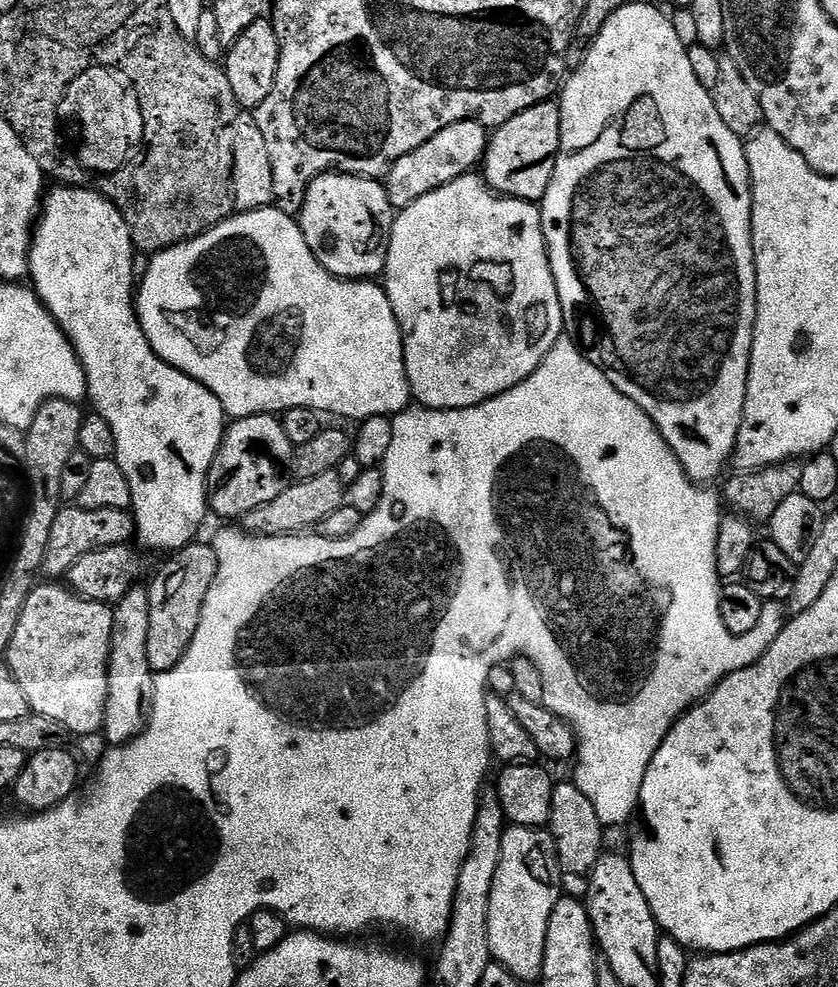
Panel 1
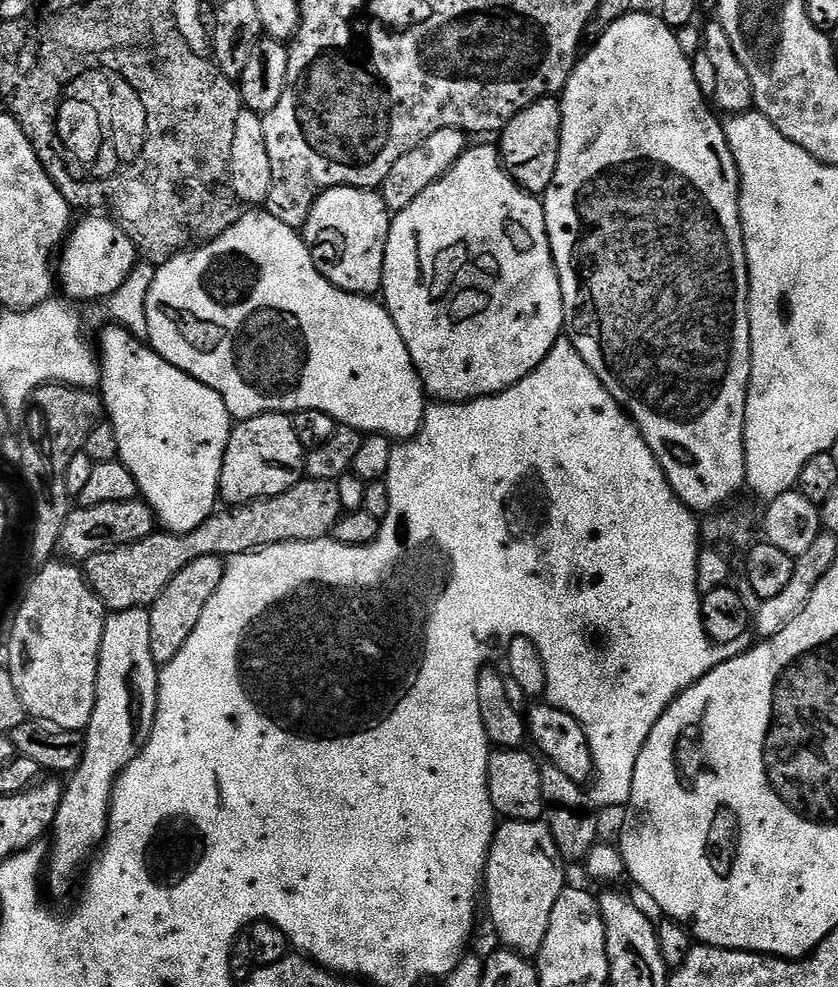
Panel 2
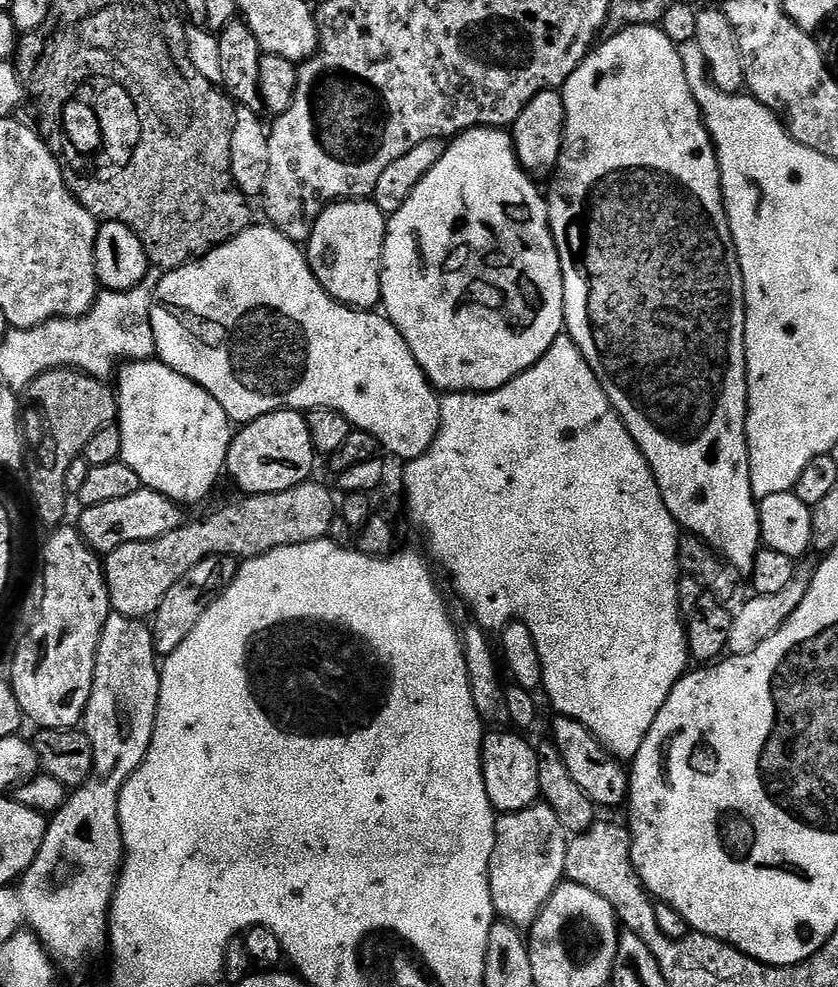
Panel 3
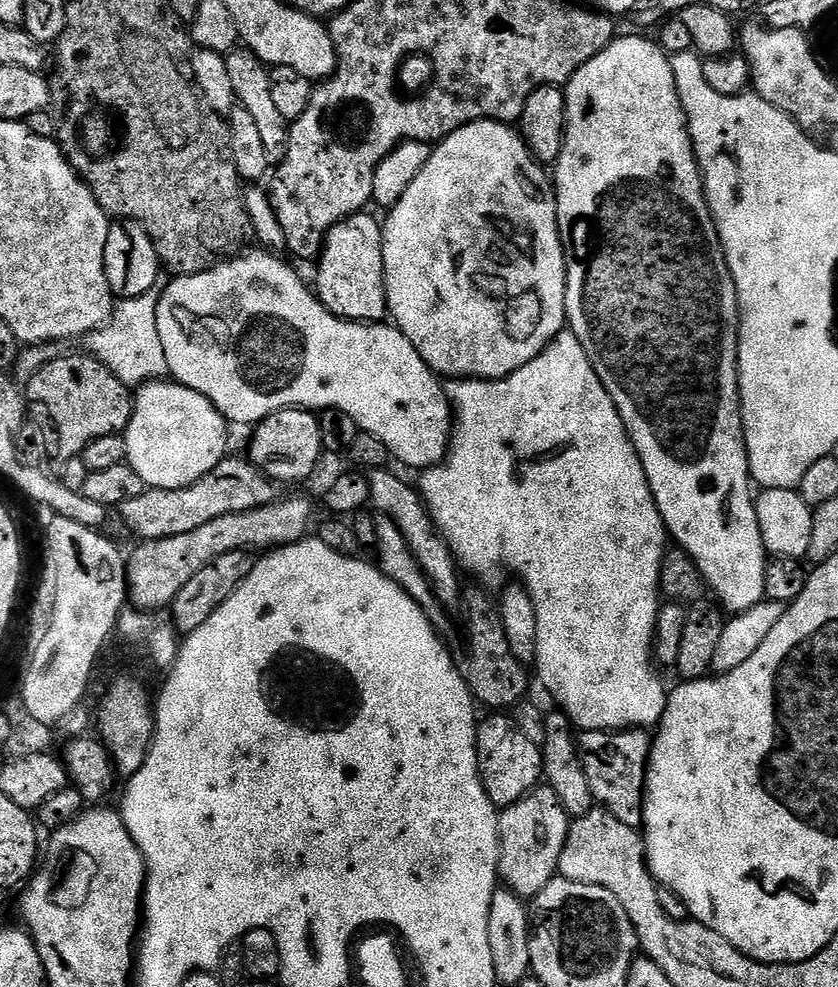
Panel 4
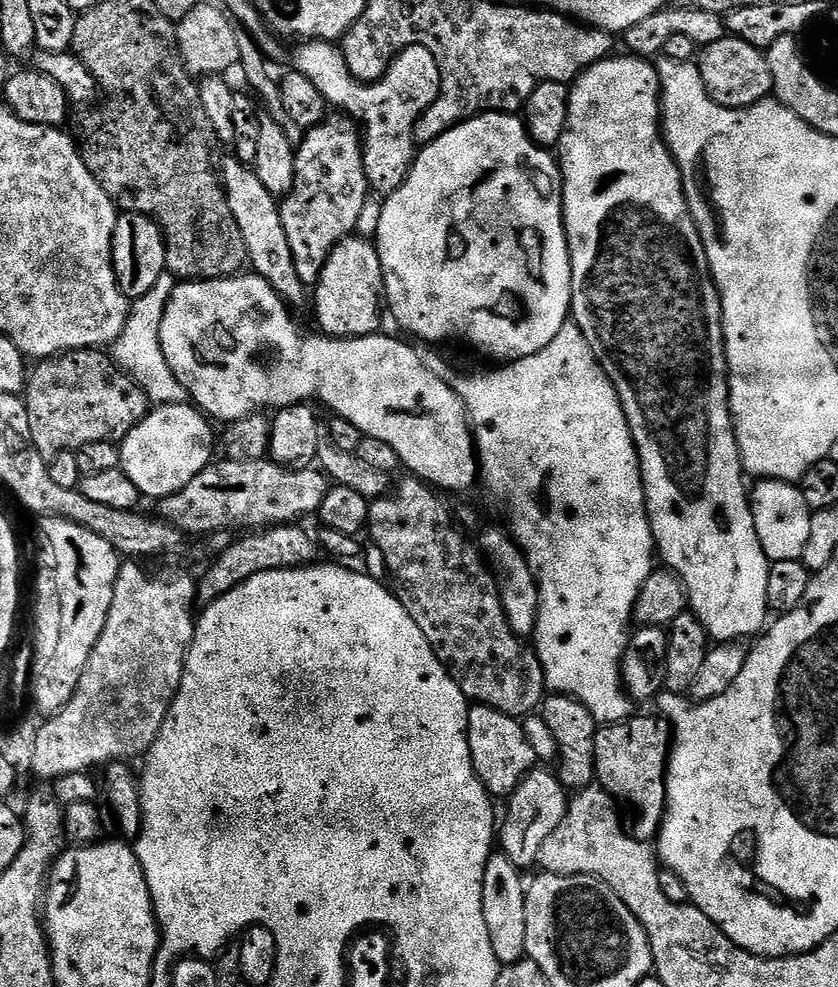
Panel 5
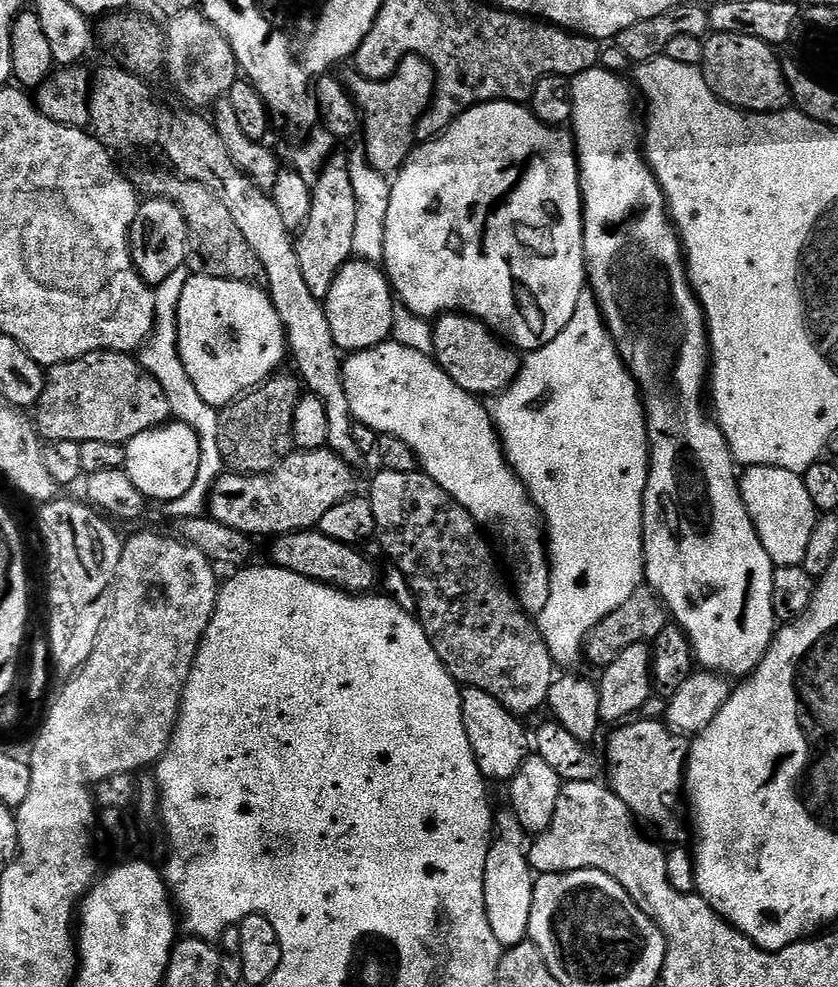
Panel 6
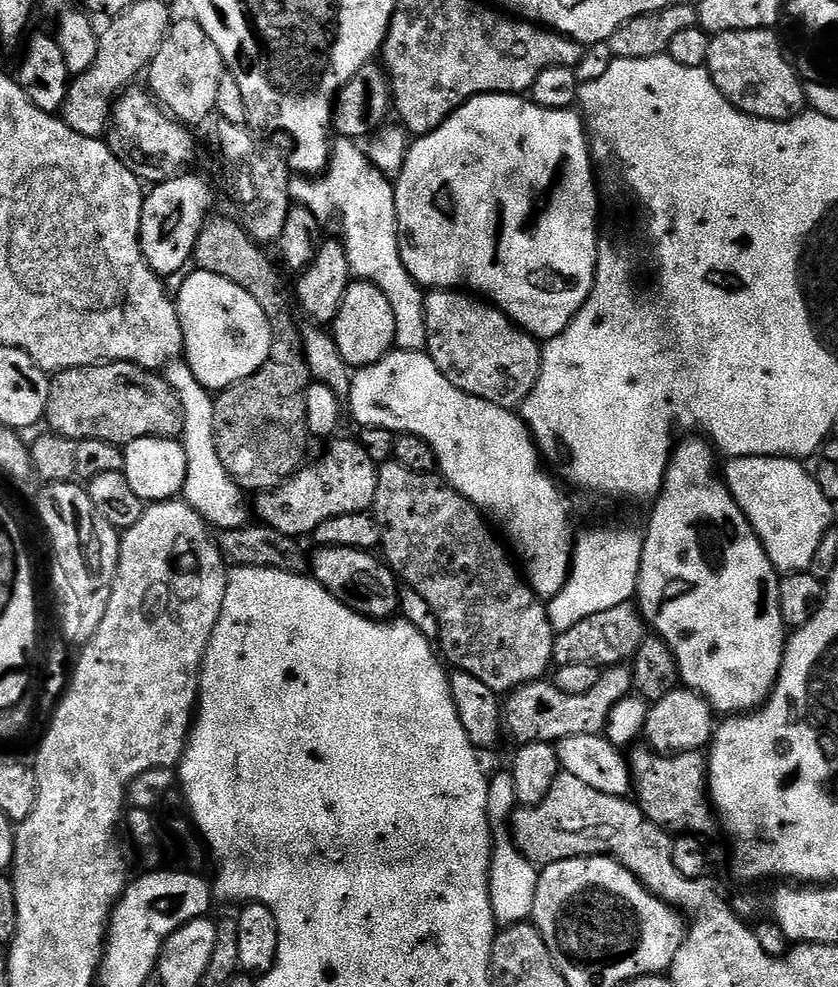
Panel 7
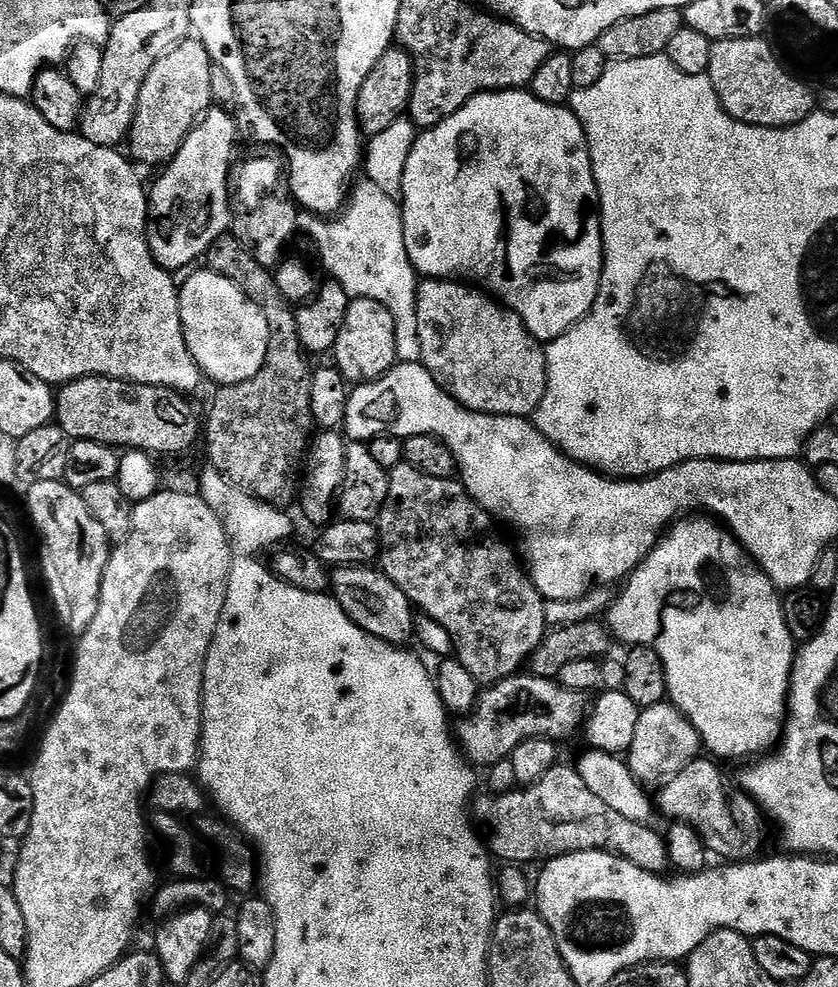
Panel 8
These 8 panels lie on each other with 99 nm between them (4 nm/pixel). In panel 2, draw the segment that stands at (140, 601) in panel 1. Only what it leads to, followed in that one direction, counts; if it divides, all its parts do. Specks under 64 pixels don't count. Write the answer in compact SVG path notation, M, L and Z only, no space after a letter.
M131 608L105 615L102 646L98 658L94 714L84 736L82 762L67 777L56 821L52 824L52 852L46 856L46 888L56 896L68 892L68 883L76 871L89 863L90 857L108 833L108 811L116 780L138 758L146 746L156 721L160 697L160 668L150 651L150 614L148 608Z

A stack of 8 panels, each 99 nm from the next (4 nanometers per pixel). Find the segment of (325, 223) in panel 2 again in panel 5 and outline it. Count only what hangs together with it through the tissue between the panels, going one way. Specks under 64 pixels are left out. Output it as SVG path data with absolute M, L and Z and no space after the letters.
M359 235L345 237L326 258L326 266L320 275L320 281L314 285L316 292L316 320L320 323L319 331L337 340L352 340L355 336L374 336L381 331L380 311L386 308L384 294L384 275L382 262L376 252L376 245L371 239L359 240Z

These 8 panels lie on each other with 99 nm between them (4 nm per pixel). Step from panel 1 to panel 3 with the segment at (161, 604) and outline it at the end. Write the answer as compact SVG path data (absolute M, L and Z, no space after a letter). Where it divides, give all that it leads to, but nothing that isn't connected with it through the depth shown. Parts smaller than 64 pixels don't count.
M211 556L198 562L198 566L194 566L194 570L190 570L190 574L186 574L186 578L182 578L182 582L178 582L174 590L166 594L162 606L155 614L152 628L152 637L156 639L157 657L166 658L174 654L174 650L178 650L178 646L182 646L182 642L190 638L202 614L206 614L206 610L227 590L230 582L234 582L237 567L238 561L234 556Z

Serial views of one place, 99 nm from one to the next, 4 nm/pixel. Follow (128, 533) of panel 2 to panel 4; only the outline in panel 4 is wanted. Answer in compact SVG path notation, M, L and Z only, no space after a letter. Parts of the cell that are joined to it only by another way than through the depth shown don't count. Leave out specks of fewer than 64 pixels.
M235 454L229 455L203 480L194 482L185 488L166 490L154 488L145 490L138 498L130 498L130 502L122 502L118 509L120 520L141 541L170 538L174 534L187 534L198 530L206 522L214 522L214 518L222 518L231 512L245 512L272 504L278 498L277 485L259 472L252 461L247 458L239 460Z

